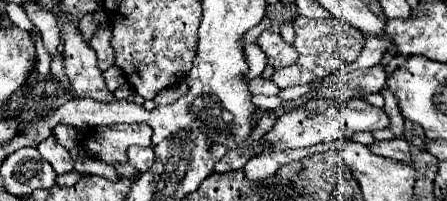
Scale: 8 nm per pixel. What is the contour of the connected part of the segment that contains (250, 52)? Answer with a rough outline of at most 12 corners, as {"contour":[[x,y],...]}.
{"contour":[[256,44],[244,48],[248,72],[244,80],[258,78],[266,68],[266,54]]}

